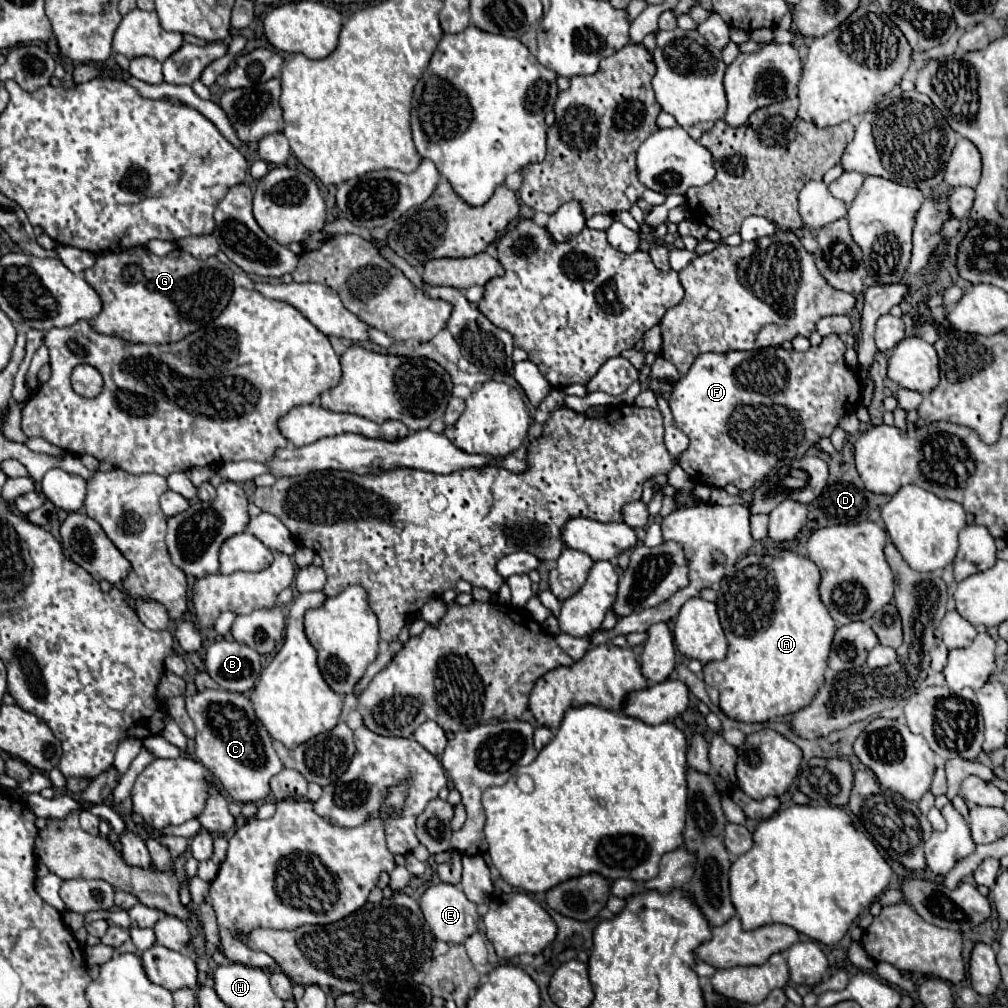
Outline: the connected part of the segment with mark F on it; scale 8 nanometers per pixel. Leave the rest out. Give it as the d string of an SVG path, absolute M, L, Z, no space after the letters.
M831 334L831 336L825 336L817 348L813 346L807 352L797 352L797 350L787 352L783 348L761 348L761 350L751 350L751 352L725 352L725 354L711 354L709 352L709 354L697 356L691 370L675 384L675 388L671 390L671 394L667 398L675 428L683 430L687 434L687 438L691 440L689 448L679 458L679 466L691 476L693 482L701 482L701 484L707 482L707 486L713 486L713 488L723 488L727 484L735 484L739 490L749 490L749 488L753 488L755 482L763 480L781 458L801 458L821 436L831 436L839 418L847 412L847 402L859 402L861 386L859 386L859 380L855 378L853 370L845 364L843 354L845 354L843 340L837 334Z

